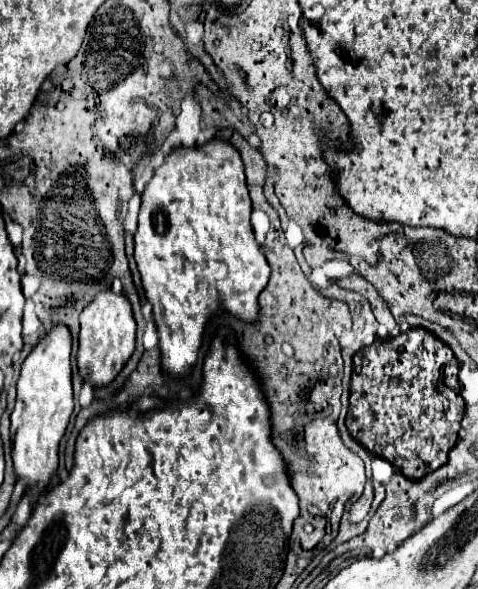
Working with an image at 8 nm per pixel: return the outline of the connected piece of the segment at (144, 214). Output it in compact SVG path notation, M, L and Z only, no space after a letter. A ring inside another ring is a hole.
M212 139L204 147L174 149L148 181L142 193L138 231L134 235L134 259L142 277L144 295L152 305L152 317L158 327L158 347L162 353L162 371L166 375L190 375L198 359L204 329L218 309L246 323L258 321L258 295L270 279L270 265L254 239L250 213L252 203L246 189L244 165L238 151L226 141Z

